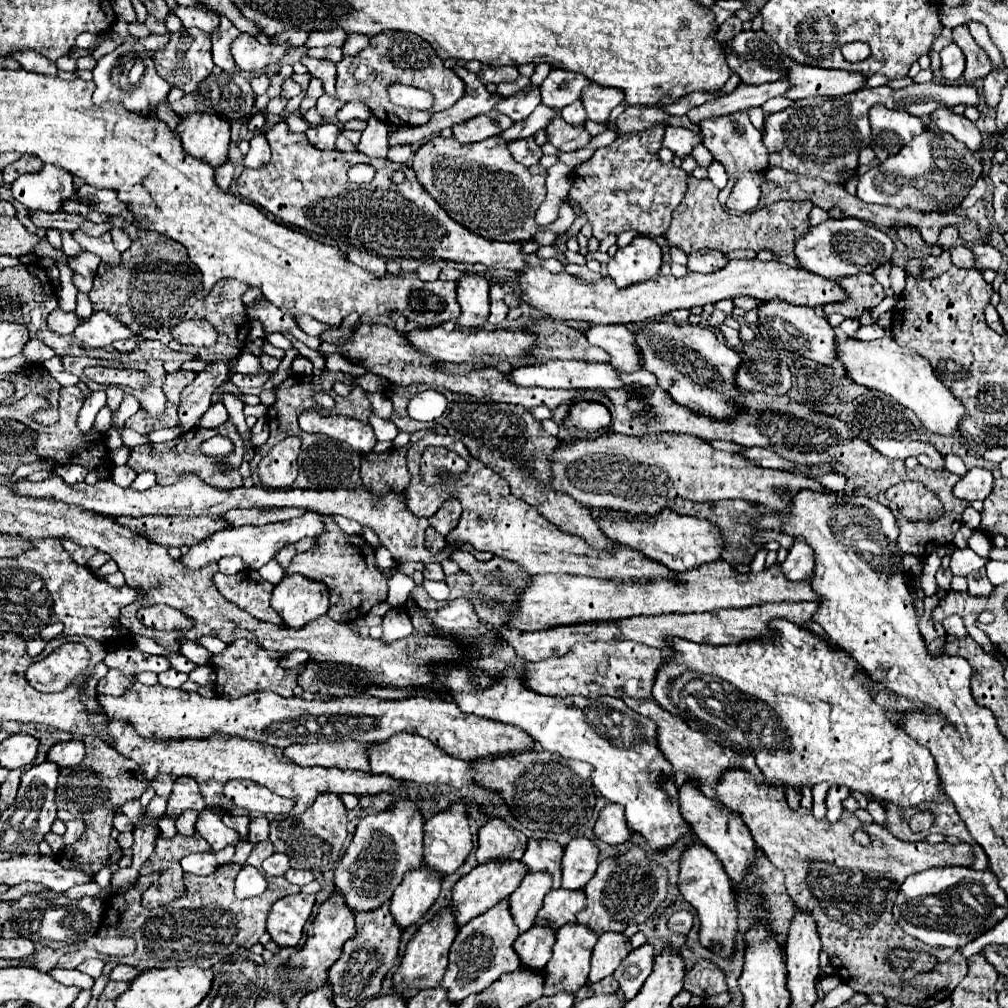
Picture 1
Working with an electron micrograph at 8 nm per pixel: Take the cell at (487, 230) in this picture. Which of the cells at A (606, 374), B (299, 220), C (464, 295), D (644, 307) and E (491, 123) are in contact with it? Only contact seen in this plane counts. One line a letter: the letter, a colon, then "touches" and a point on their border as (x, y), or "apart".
A: apart
B: touches (451, 217)
C: apart
D: apart
E: touches (475, 141)

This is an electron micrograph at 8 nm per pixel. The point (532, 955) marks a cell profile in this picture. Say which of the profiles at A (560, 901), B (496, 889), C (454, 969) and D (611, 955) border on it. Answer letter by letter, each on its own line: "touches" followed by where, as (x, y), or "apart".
A: touches (546, 924)
B: apart
C: touches (516, 950)
D: apart

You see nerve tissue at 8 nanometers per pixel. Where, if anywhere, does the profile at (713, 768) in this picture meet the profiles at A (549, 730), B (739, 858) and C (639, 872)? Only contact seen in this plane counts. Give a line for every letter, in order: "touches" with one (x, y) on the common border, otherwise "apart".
A: touches (656, 739)
B: touches (701, 791)
C: apart

